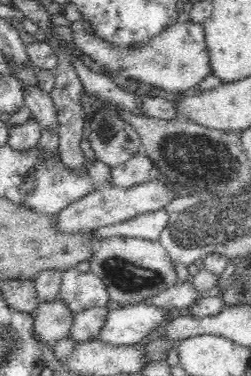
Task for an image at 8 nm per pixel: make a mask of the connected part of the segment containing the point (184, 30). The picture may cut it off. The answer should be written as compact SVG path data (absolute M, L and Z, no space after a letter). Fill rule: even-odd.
M82 20L70 24L73 48L80 48L85 55L95 60L101 67L112 72L113 78L122 76L154 88L160 88L172 96L188 97L198 94L198 86L208 78L215 76L212 56L206 41L206 29L203 23L175 22L157 35L139 45L121 47L104 39L88 34L82 26Z

